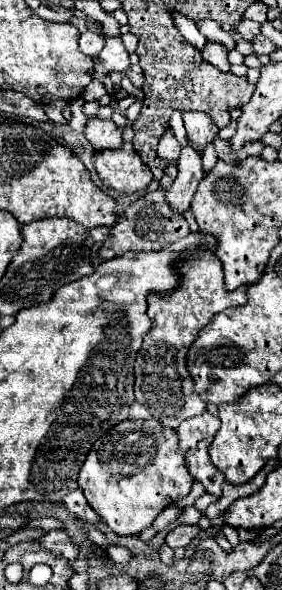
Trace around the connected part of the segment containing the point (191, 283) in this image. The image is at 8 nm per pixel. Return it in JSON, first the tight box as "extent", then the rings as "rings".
{"extent":[134,248,246,428],"rings":[[[210,248],[184,250],[176,260],[174,270],[178,274],[178,286],[168,294],[154,292],[148,296],[148,316],[152,320],[152,328],[136,358],[134,384],[136,402],[146,406],[150,414],[168,428],[178,428],[180,422],[206,412],[206,404],[198,398],[198,394],[194,394],[194,384],[186,370],[186,352],[200,326],[206,326],[214,314],[230,306],[246,304],[246,286],[232,292],[226,290],[222,262]]]}

